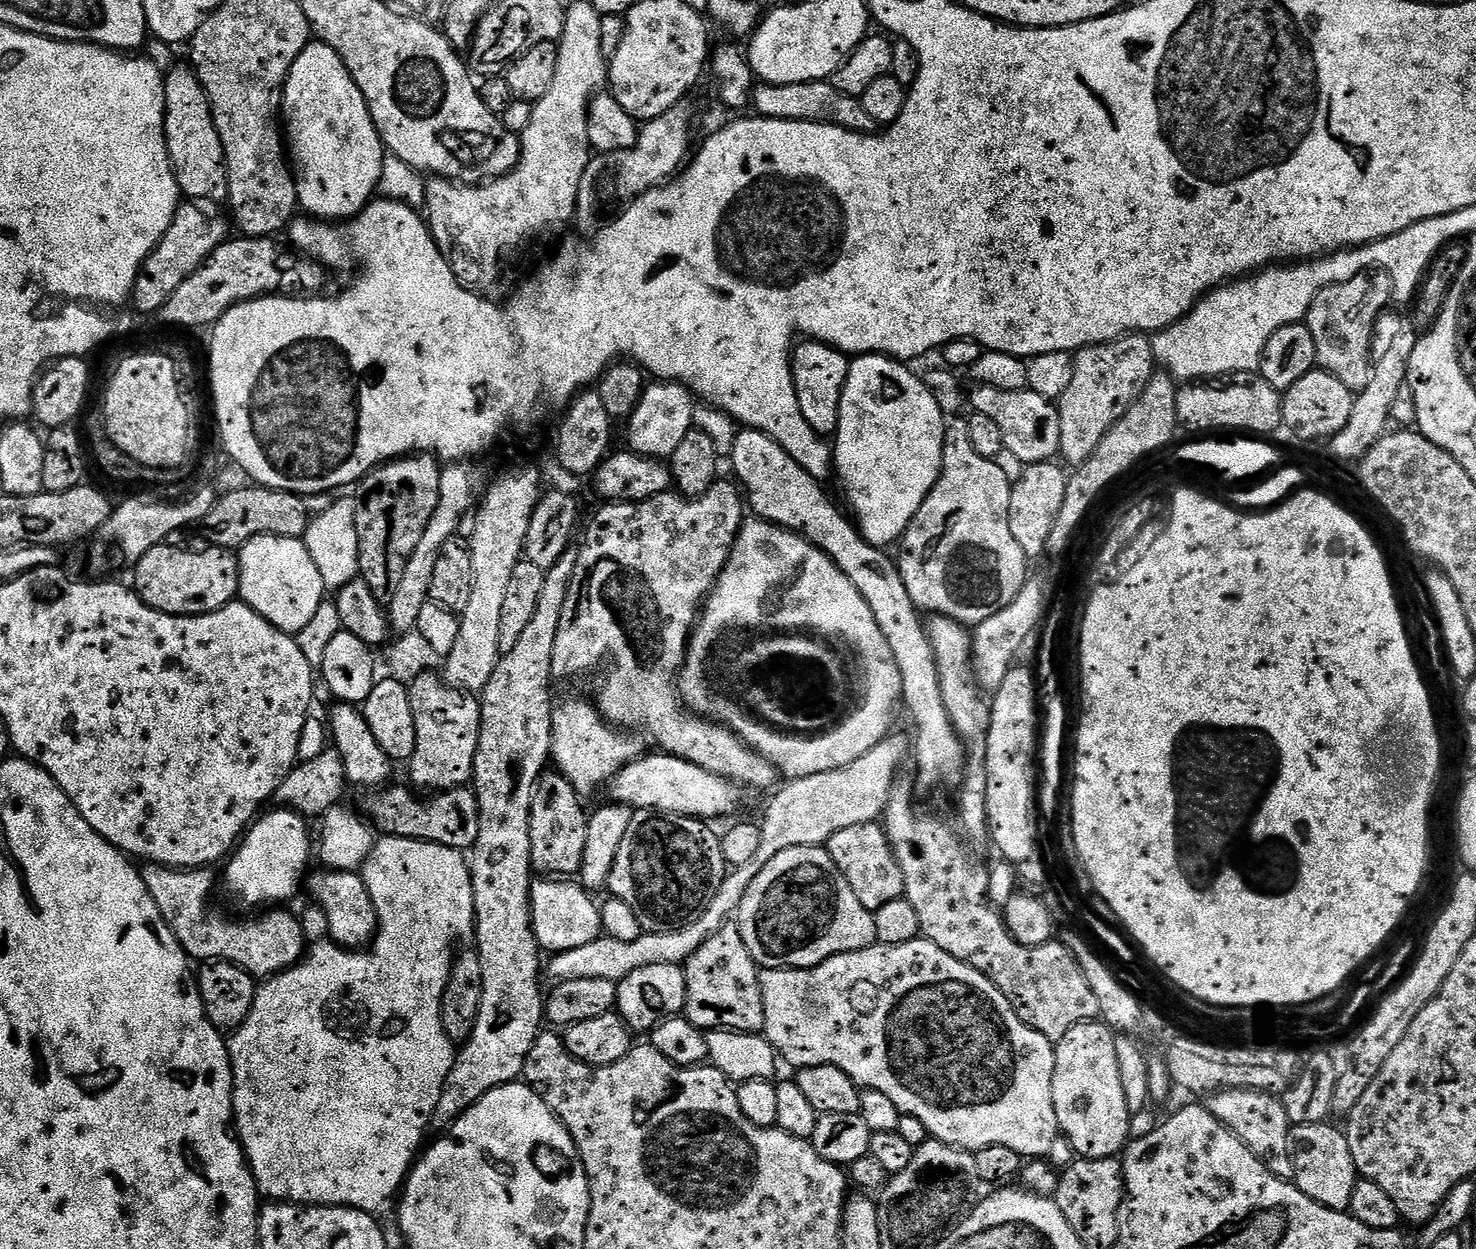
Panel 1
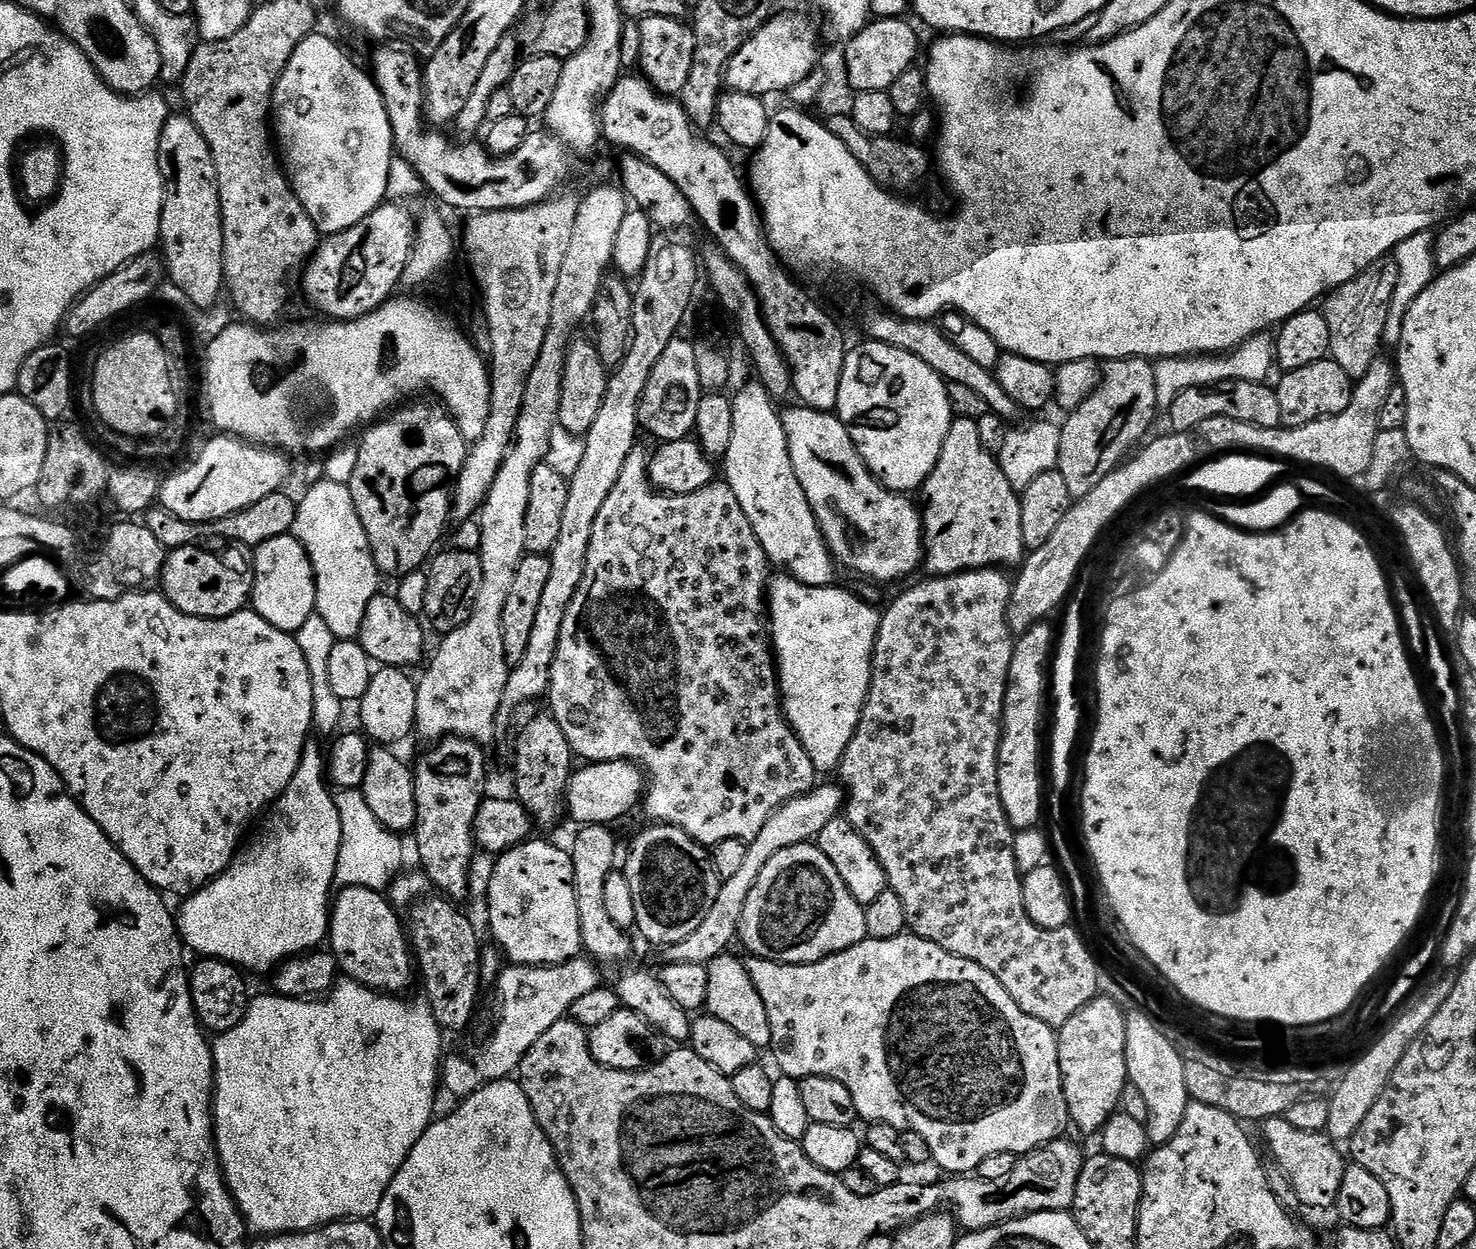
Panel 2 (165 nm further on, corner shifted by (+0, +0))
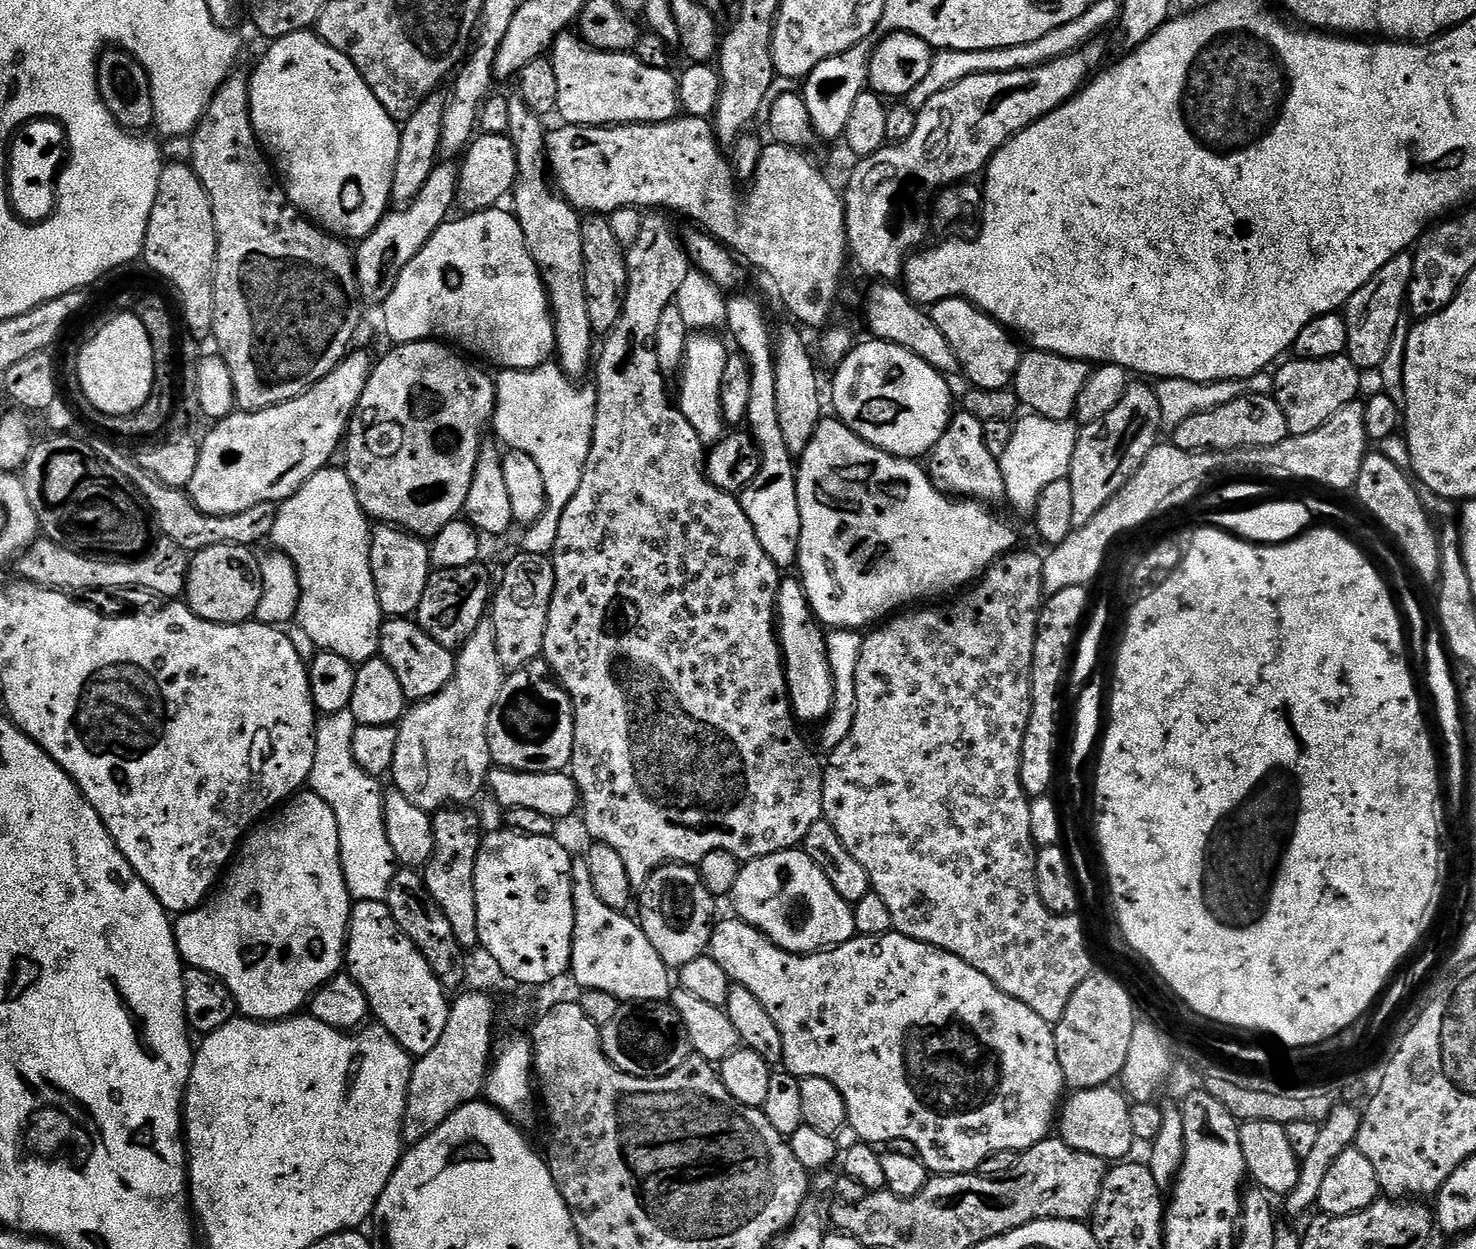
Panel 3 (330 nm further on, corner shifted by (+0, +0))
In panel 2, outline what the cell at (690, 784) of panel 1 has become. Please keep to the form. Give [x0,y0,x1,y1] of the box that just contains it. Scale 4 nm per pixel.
[566,760,646,826]

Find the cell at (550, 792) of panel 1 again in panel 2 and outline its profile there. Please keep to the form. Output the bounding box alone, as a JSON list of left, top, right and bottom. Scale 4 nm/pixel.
[512,714,574,828]

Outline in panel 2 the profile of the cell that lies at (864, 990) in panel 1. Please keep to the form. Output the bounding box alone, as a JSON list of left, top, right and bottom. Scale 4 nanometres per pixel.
[744,934,1069,1174]

